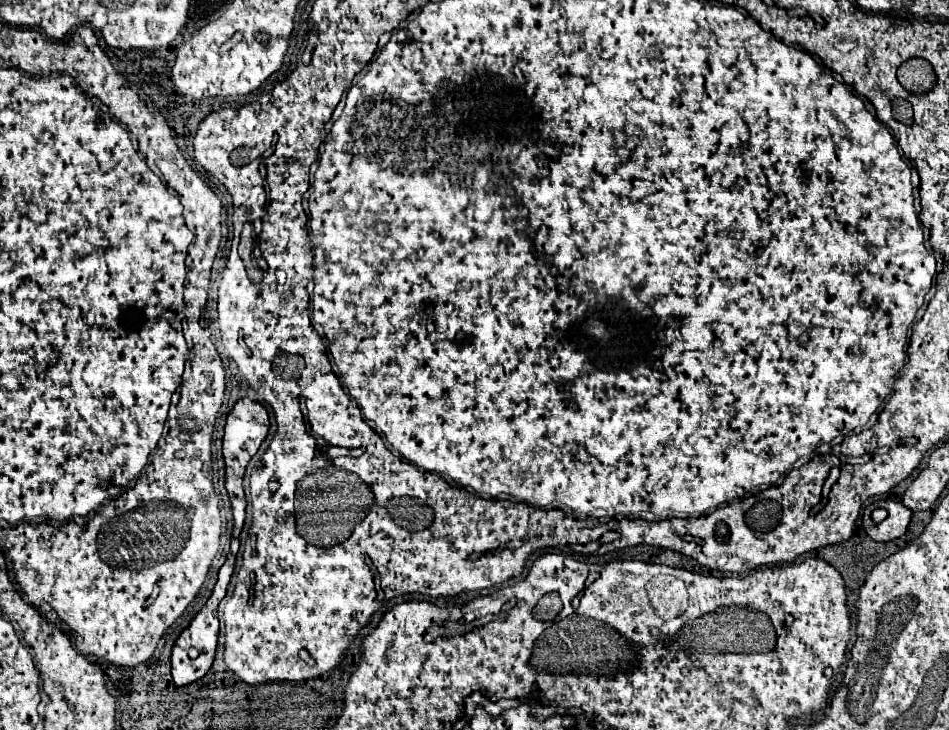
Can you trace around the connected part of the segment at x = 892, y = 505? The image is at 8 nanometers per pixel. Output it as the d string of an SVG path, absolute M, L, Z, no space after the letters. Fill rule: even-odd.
M882 499L882 501L876 501L866 507L862 525L874 541L892 541L906 533L910 519L912 519L912 511L908 507L904 507L900 501L884 501ZM876 507L884 507L888 511L888 517L882 523L874 523L870 517Z

